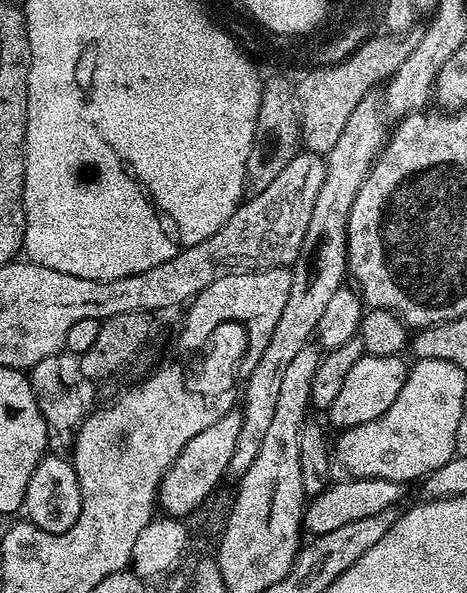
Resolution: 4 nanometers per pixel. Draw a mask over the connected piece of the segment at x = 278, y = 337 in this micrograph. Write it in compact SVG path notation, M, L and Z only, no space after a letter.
M369 94L354 106L354 114L350 114L350 119L346 122L346 127L342 129L342 135L338 142L334 142L334 150L326 153L324 165L326 166L326 178L322 182L322 190L318 190L318 198L314 201L314 210L310 213L310 226L306 226L306 238L302 238L302 250L298 254L295 264L291 265L292 281L290 282L290 295L286 298L286 307L282 310L282 315L278 318L278 323L274 326L274 334L270 334L270 342L263 352L262 358L258 358L258 363L254 365L254 370L246 374L248 380L242 384L242 404L239 409L241 414L241 429L238 433L238 443L234 445L234 458L230 458L228 476L239 478L250 470L254 458L258 458L258 450L262 447L266 429L270 427L271 420L274 419L274 410L278 403L278 393L282 386L282 377L287 370L289 363L297 356L298 350L302 350L316 335L318 321L326 311L330 297L334 290L338 290L345 283L348 276L348 218L350 206L354 204L354 198L366 182L368 172L372 169L386 142L386 128L384 132L385 113L382 111L382 100L379 95Z

